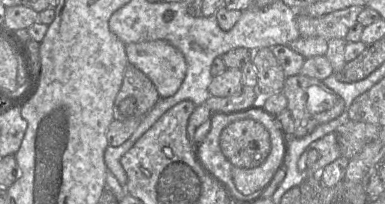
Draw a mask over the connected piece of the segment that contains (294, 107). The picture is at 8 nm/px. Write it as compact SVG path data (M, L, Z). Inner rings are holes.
M301 74L287 77L282 92L294 119L296 138L305 137L318 126L336 119L345 108L343 99L322 81Z

